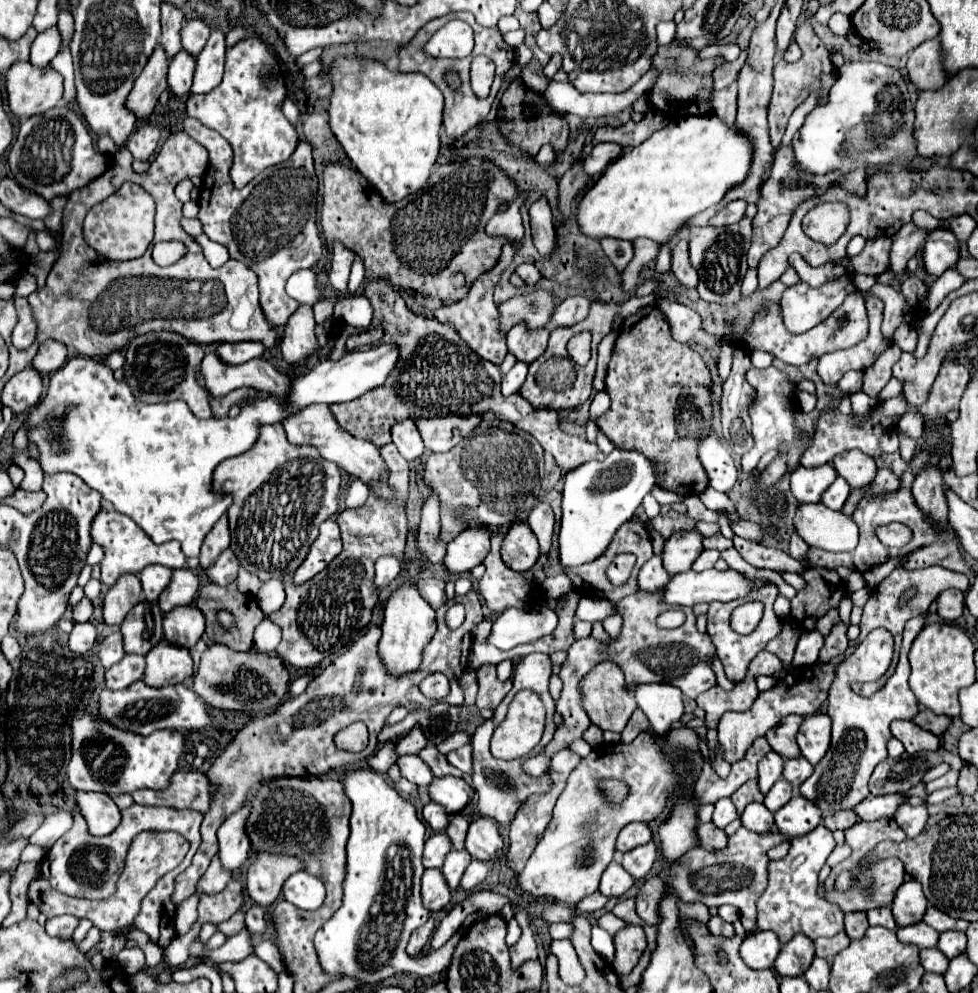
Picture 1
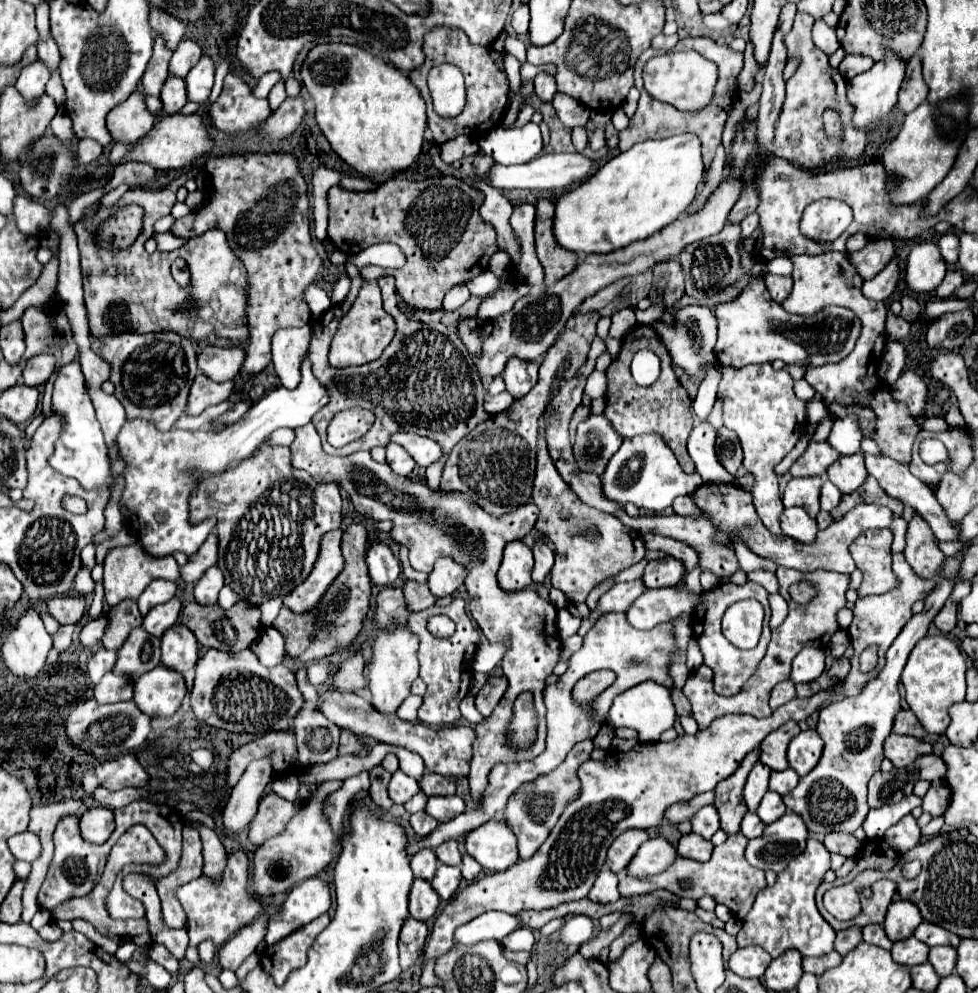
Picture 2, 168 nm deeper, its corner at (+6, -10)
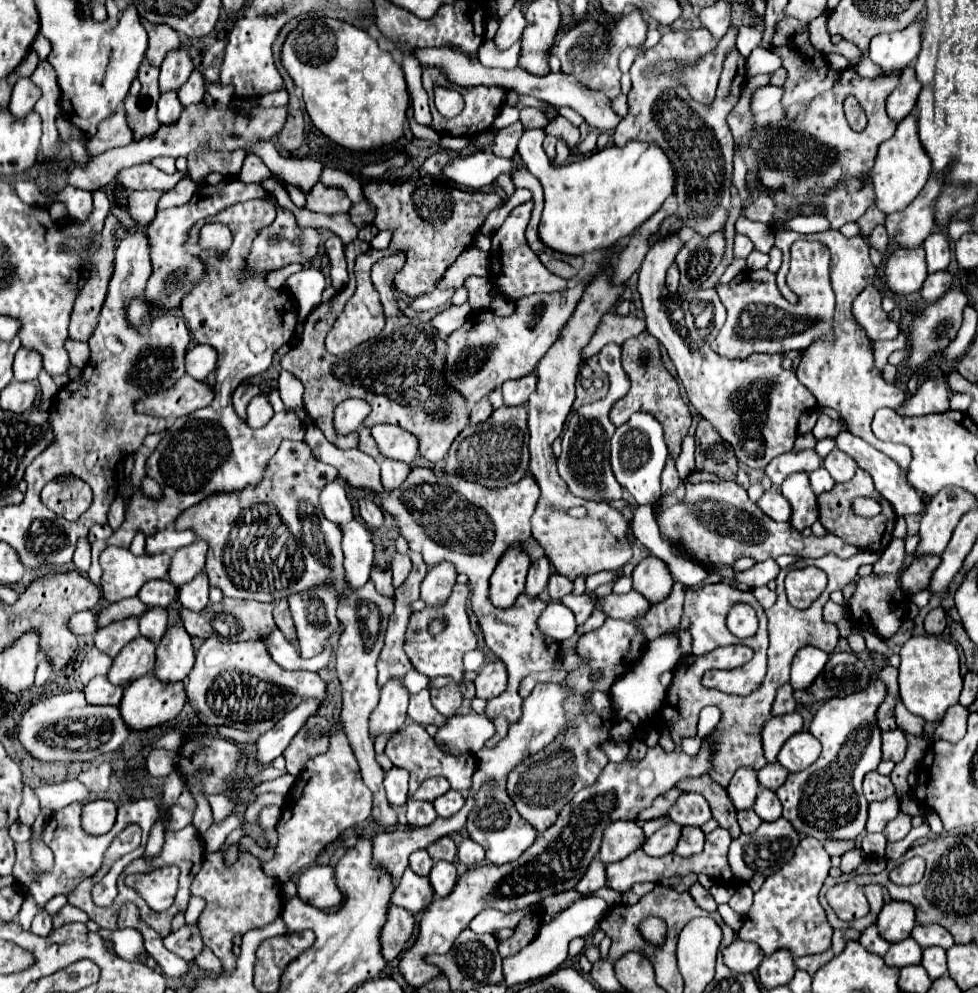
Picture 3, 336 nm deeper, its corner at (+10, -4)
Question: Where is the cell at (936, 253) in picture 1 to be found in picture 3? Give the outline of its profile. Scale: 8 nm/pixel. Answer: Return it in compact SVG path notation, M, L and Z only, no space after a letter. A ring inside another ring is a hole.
M922 247L896 249L888 257L886 269L884 269L886 285L896 295L908 295L908 293L918 291L922 287L922 283L926 281L926 275L928 275L928 271L924 265L924 249Z

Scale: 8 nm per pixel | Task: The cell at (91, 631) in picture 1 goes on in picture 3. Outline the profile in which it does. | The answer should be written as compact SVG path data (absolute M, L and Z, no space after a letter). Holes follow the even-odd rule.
M138 597L124 599L124 601L112 603L110 607L102 609L100 615L98 615L98 625L106 627L106 625L110 625L114 621L120 621L120 619L126 619L126 617L142 617L146 609L148 607Z

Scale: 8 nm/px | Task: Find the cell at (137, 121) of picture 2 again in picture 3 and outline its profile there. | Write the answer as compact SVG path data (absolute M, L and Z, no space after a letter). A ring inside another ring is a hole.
M116 111L112 117L104 119L100 125L98 125L98 131L96 135L92 135L88 141L86 141L86 151L88 155L100 155L108 149L116 149L116 147L124 147L132 143L132 131L126 123L126 117L124 117L124 111Z

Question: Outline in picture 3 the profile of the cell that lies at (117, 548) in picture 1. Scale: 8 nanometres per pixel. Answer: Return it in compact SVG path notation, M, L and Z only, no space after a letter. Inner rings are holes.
M106 547L102 553L100 553L100 567L102 567L102 595L106 601L114 603L114 601L122 601L122 599L128 599L128 597L136 597L140 587L146 583L146 581L152 581L152 579L164 579L168 575L168 567L170 567L170 555L166 553L160 553L160 555L142 555L142 557L136 557L132 555L128 549L122 549L122 547Z

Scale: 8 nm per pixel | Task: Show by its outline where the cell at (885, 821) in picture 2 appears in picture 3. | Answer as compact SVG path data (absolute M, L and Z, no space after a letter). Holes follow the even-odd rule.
M898 795L886 799L886 801L880 801L880 803L870 803L870 811L868 811L868 823L866 823L866 831L874 833L874 831L882 831L888 821L892 821L898 813L900 813L900 807L898 807Z

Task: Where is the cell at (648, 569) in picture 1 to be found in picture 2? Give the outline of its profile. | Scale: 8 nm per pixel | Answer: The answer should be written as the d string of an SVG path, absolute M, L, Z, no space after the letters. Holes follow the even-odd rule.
M636 579L636 581L626 581L626 583L616 583L610 591L606 591L600 599L600 607L590 613L590 619L582 621L580 629L578 629L578 635L584 637L588 633L588 629L596 623L596 619L602 615L602 613L608 613L608 611L626 611L628 609L628 603L634 603L642 593L644 593L646 585L642 579Z

